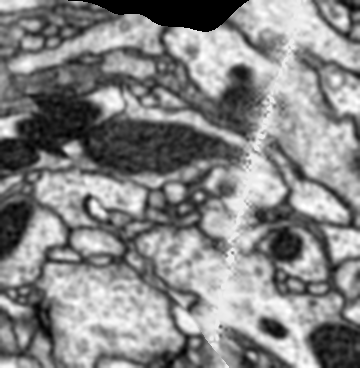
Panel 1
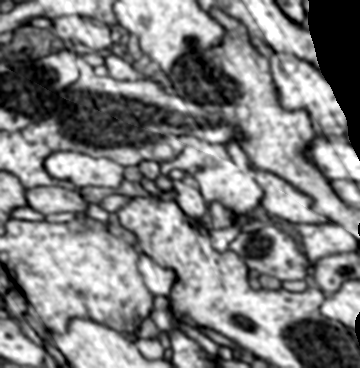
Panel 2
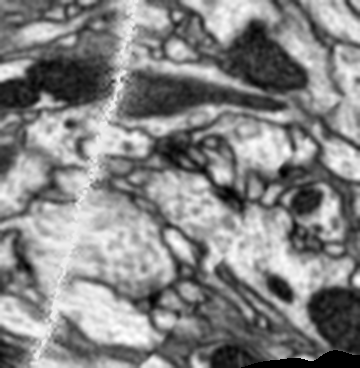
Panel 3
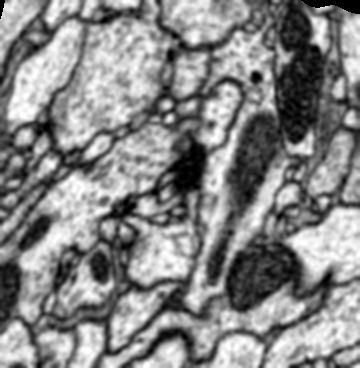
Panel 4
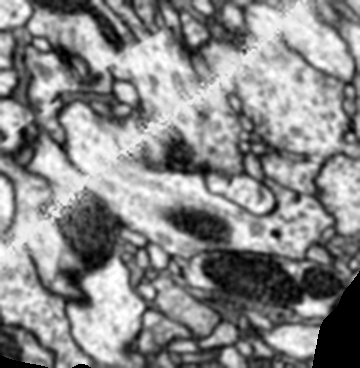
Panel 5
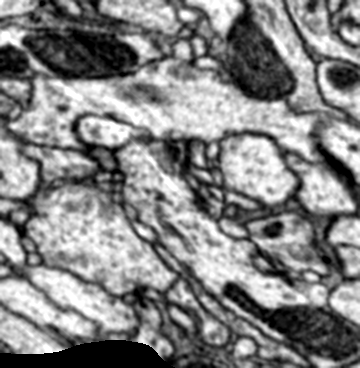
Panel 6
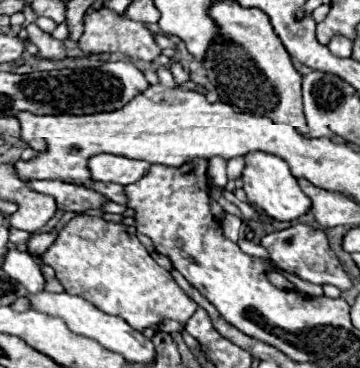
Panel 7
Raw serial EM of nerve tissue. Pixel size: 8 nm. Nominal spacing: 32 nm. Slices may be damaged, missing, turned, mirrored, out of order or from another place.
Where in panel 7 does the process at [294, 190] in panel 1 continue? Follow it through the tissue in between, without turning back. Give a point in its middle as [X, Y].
[332, 208]

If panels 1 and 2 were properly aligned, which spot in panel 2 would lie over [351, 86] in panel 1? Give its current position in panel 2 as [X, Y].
[305, 74]

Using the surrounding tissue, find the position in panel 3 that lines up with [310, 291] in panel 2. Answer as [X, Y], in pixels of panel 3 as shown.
[345, 256]

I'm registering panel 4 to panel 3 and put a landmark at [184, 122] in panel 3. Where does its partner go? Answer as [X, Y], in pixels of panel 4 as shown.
[212, 188]

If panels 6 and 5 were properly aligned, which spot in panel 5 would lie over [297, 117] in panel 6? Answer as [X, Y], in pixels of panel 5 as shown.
[42, 172]

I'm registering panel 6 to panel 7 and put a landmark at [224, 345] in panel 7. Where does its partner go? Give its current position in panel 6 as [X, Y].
[205, 317]

